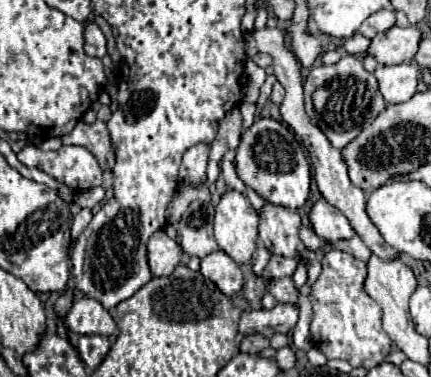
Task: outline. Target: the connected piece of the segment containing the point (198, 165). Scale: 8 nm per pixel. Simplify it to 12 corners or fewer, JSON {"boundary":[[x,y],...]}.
{"boundary":[[206,144],[188,148],[180,180],[190,186],[206,182]]}

